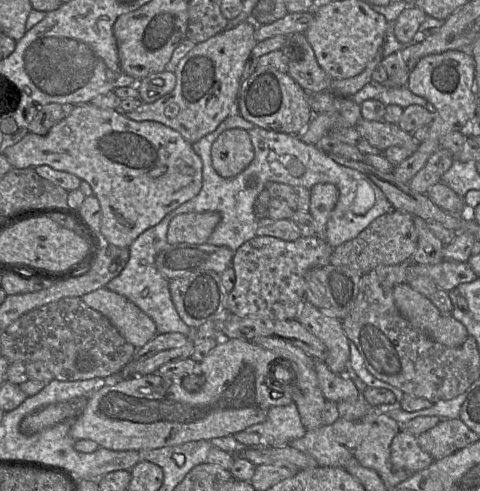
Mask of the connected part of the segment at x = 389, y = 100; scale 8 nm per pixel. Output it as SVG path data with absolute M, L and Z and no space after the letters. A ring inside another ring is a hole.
M368 83L361 90L352 96L352 99L360 105L368 99L375 99L387 105L399 105L406 108L410 105L425 107L430 113L435 112L434 106L424 98L413 94L407 86L390 87L380 83Z

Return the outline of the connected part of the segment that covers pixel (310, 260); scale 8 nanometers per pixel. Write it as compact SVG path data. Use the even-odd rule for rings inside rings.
M255 236L233 255L235 284L228 292L226 312L249 318L296 319L305 300L307 271L330 264L333 247L317 236L284 241L272 236Z

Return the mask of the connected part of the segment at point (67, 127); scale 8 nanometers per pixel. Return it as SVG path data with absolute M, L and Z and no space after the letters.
M90 103L75 105L70 115L45 135L28 133L19 142L6 148L3 155L16 169L46 165L86 181L101 208L101 242L120 248L128 248L141 233L194 198L202 187L202 160L178 131L156 121L130 120L121 111L101 109Z

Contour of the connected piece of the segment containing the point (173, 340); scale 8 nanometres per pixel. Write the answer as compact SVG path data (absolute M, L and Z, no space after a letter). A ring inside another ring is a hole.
M157 333L156 336L144 346L137 348L132 359L119 372L119 377L132 377L135 375L135 366L153 355L172 348L184 345L188 337L181 333Z

